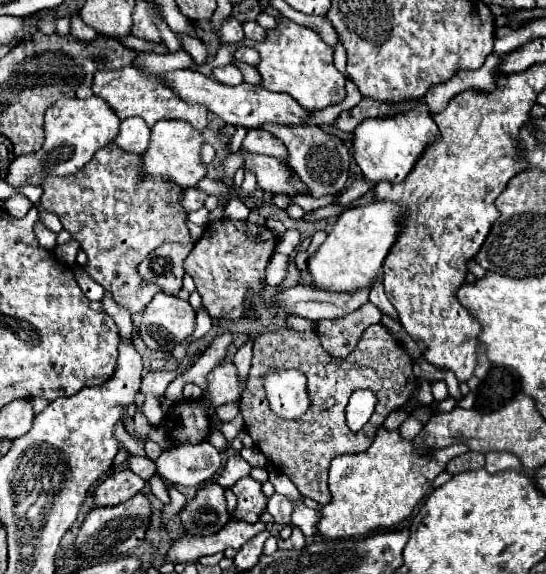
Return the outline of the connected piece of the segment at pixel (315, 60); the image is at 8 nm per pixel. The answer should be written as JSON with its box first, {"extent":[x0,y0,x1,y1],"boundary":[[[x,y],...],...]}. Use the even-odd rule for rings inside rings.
{"extent":[190,16,346,110],"boundary":[[[278,16],[276,22],[278,22],[276,28],[266,30],[266,38],[262,42],[243,39],[231,45],[221,44],[211,63],[192,66],[190,69],[210,76],[214,68],[229,64],[240,46],[248,46],[260,54],[260,62],[256,64],[256,70],[260,72],[262,86],[266,90],[286,92],[296,102],[300,102],[300,106],[304,106],[306,110],[322,110],[330,104],[342,102],[346,96],[346,90],[344,90],[346,76],[342,72],[338,72],[334,62],[332,62],[332,54],[334,54],[332,46],[326,44],[320,38],[320,34],[308,26],[300,26],[300,24],[296,24],[284,16]]]}

